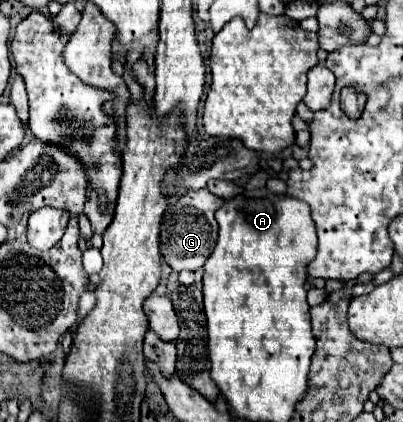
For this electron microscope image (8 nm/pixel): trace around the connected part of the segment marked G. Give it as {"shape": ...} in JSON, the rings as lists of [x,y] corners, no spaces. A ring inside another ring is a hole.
{"shape":[[[207,189],[183,193],[163,215],[161,223],[161,255],[173,271],[197,271],[205,265],[217,243],[215,211],[223,205],[223,199],[211,195]]]}

